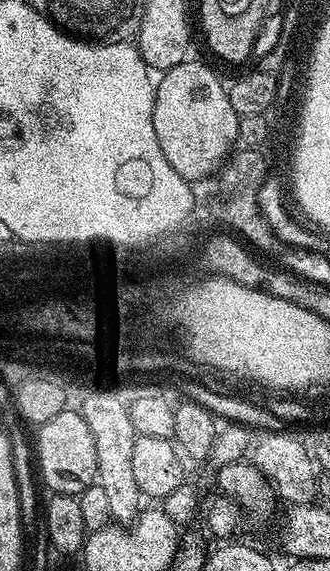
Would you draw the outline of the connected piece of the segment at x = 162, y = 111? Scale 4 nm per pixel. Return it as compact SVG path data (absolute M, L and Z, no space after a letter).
M175 66L163 71L155 83L154 136L162 148L162 156L170 162L174 172L199 177L220 162L220 154L227 148L233 128L239 122L230 120L228 106L220 94L218 84L204 71L204 66Z

